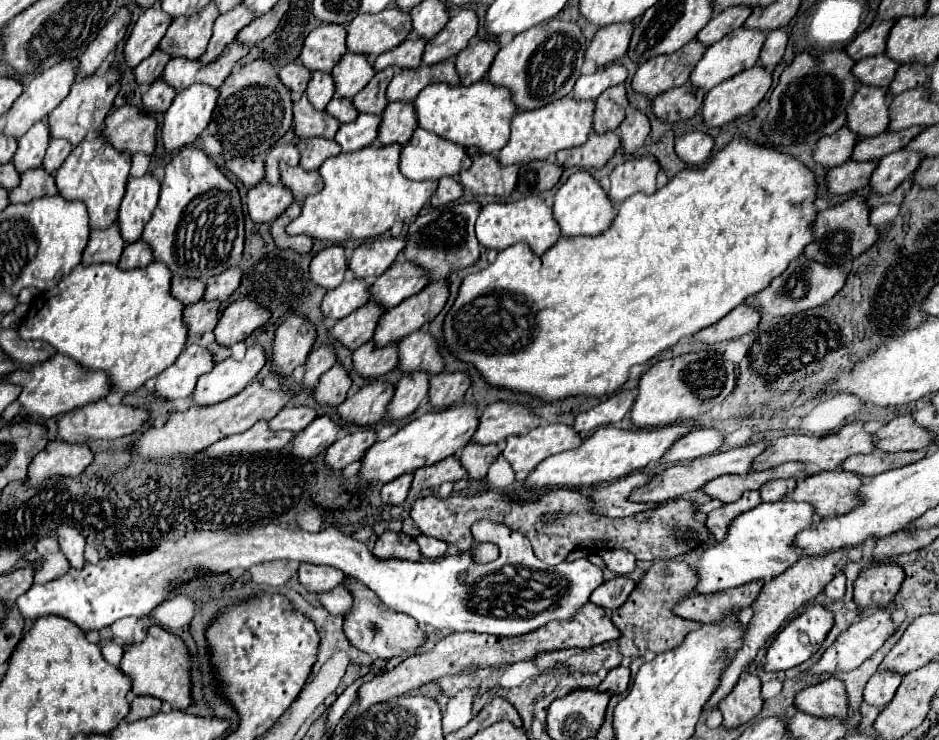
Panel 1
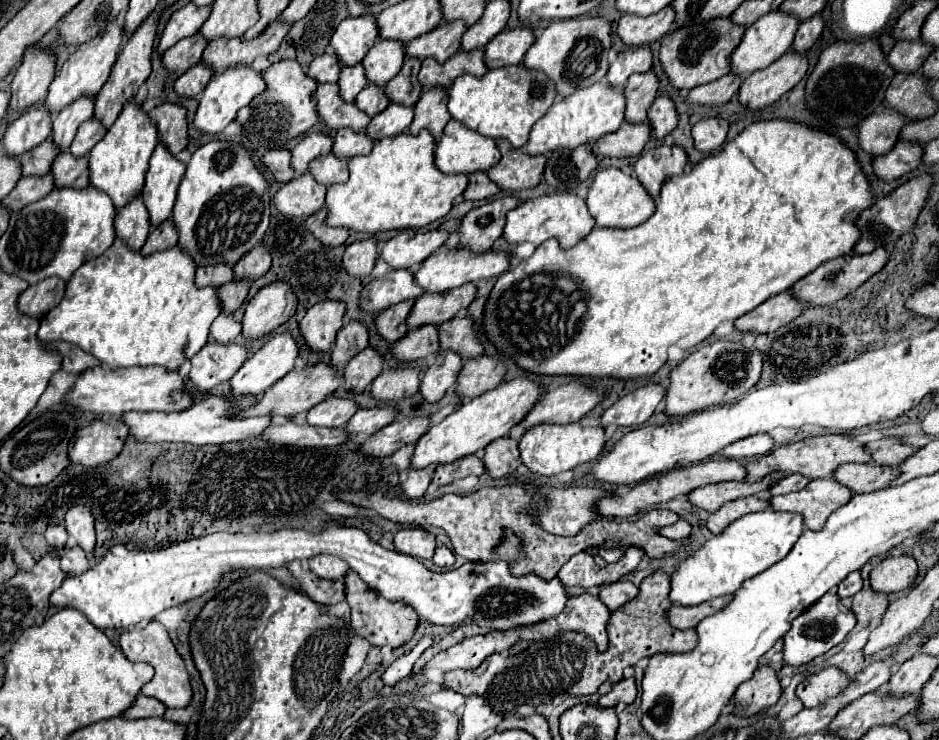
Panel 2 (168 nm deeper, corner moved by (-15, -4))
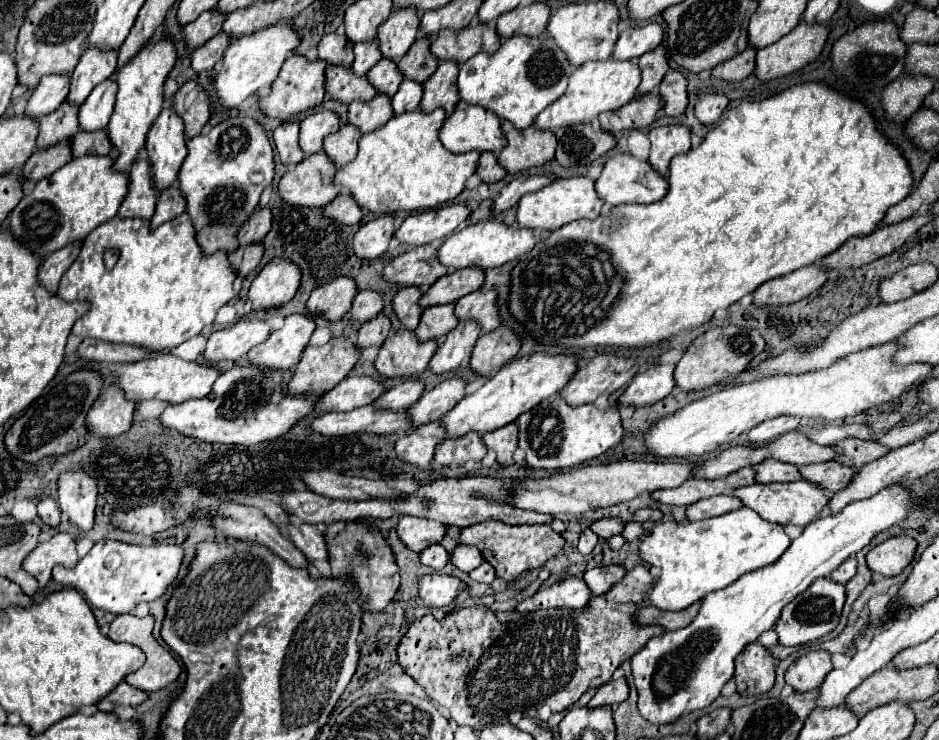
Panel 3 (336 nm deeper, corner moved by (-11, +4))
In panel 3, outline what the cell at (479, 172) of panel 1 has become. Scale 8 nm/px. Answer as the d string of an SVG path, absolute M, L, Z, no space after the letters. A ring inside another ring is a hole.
M503 122L501 128L507 138L507 146L497 156L497 162L509 174L543 166L555 156L555 136L551 132L539 132L533 126L519 132L507 122Z

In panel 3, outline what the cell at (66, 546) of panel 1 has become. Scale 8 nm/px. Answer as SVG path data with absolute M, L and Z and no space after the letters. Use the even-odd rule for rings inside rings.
M65 472L59 478L59 508L69 516L81 532L93 528L97 488L95 480L85 472Z

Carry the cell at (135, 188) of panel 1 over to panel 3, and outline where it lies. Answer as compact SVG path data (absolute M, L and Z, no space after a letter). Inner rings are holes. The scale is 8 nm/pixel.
M169 108L161 110L159 118L147 134L147 152L151 160L151 180L157 192L169 188L179 174L187 156L183 122Z

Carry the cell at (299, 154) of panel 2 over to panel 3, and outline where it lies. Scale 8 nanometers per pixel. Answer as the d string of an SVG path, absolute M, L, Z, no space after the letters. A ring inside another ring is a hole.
M323 110L307 116L301 122L299 130L299 148L305 152L305 156L321 152L321 140L333 132L337 132L341 126L339 116L335 112Z

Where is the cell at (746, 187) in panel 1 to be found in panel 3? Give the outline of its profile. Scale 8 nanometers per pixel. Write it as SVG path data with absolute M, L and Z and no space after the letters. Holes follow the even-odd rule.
M817 82L793 86L773 98L761 102L743 102L727 114L727 120L717 124L705 140L689 150L685 156L675 156L669 166L669 188L665 198L653 204L623 204L613 206L597 220L577 220L553 230L543 242L539 242L527 256L515 264L511 270L511 290L507 308L509 314L531 334L537 344L559 346L559 348L645 348L667 340L681 330L703 326L711 320L717 308L729 308L745 294L755 292L763 282L791 274L803 266L815 264L827 254L835 252L845 240L853 236L867 236L875 230L877 222L883 218L883 212L903 200L911 192L911 172L907 162L901 158L901 152L891 146L875 126L875 118L869 110L857 102L839 96L833 88Z

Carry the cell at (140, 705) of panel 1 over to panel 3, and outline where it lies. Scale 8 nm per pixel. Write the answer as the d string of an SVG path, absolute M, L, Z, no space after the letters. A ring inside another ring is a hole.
M121 682L109 696L97 702L97 708L103 712L113 712L119 706L139 706L145 700L147 700L147 692L139 688L131 688L127 682Z

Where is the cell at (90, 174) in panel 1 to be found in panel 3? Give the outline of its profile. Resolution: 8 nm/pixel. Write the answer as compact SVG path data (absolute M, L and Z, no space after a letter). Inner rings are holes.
M151 40L143 46L143 50L117 72L117 100L115 110L111 116L111 122L107 126L109 140L117 152L113 170L115 172L127 172L133 162L137 162L139 152L145 146L147 132L151 124L155 122L155 116L159 116L163 106L163 82L169 74L169 70L175 64L175 48L169 40Z

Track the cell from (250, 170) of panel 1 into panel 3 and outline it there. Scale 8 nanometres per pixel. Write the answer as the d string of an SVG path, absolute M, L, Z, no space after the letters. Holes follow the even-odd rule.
M285 122L273 130L275 150L281 162L287 166L295 166L303 160L303 152L299 152L297 146L297 134L299 134L299 122Z

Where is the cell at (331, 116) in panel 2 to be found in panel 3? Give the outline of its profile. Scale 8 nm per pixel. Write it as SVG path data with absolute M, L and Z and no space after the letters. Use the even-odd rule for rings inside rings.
M325 68L325 90L331 100L351 104L353 100L371 102L377 92L367 84L367 78L351 76L351 68Z

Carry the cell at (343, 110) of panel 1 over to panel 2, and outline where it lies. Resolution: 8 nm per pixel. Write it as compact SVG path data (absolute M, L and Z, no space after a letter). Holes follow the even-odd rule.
M367 84L367 86L359 92L355 104L357 104L363 112L367 112L369 116L375 116L375 114L383 112L383 110L389 106L389 98L385 96L383 88L379 88L379 86L375 86L375 84ZM379 104L381 104L381 110L379 110Z

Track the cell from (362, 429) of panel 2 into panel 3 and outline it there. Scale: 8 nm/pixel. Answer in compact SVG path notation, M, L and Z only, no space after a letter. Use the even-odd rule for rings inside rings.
M405 380L401 382L399 386L383 392L377 400L375 400L375 408L377 410L391 410L391 412L397 412L397 410L407 410L413 402L419 400L419 396L423 394L423 384L419 380Z

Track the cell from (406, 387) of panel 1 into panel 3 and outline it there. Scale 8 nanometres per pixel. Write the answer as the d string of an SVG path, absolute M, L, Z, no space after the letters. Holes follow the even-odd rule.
M459 322L455 330L451 330L445 340L439 344L437 352L433 354L429 362L429 370L433 374L447 374L461 366L463 360L471 356L471 348L475 346L475 340L479 338L479 324L471 322Z

